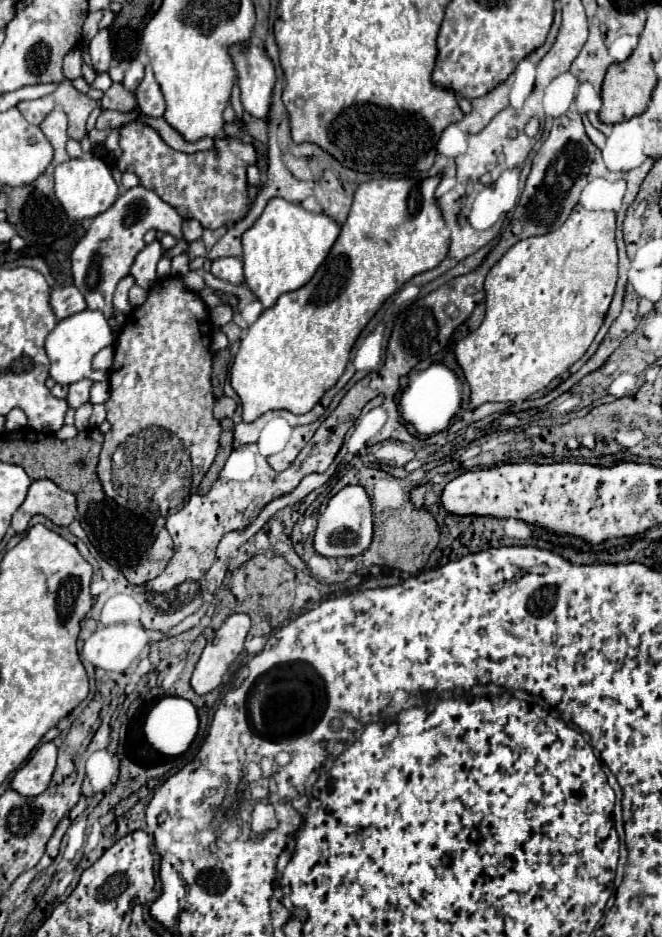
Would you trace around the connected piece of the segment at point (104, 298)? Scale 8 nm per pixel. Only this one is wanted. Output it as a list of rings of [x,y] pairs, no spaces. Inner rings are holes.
[[[143,186],[131,188],[125,194],[121,194],[107,212],[99,214],[93,220],[87,234],[77,242],[77,246],[71,252],[73,280],[75,286],[85,294],[87,306],[91,310],[101,310],[105,318],[109,318],[113,314],[111,300],[115,286],[123,276],[129,274],[135,254],[143,250],[145,232],[158,228],[162,233],[173,234],[179,240],[183,238],[182,223],[183,218],[171,204],[167,204],[163,198],[159,198]]]

